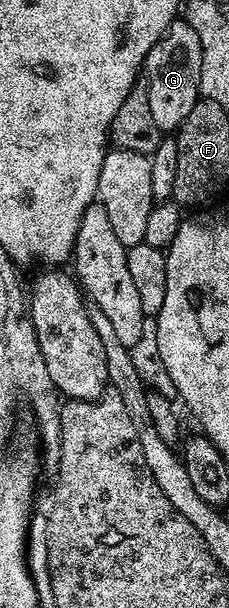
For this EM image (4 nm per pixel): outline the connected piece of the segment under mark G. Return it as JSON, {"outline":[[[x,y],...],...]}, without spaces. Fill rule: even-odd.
{"outline":[[[178,17],[168,26],[166,33],[158,37],[154,49],[144,58],[142,68],[143,78],[146,80],[148,96],[150,97],[150,114],[154,117],[154,125],[158,125],[161,133],[175,132],[186,121],[190,109],[194,109],[197,99],[201,98],[200,78],[202,77],[202,41],[198,41],[198,33],[188,24],[187,18]]]}

